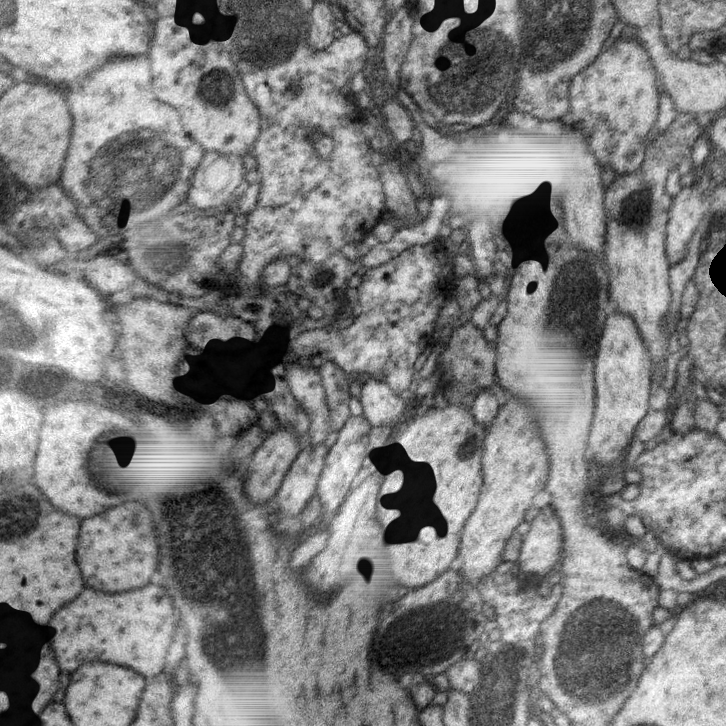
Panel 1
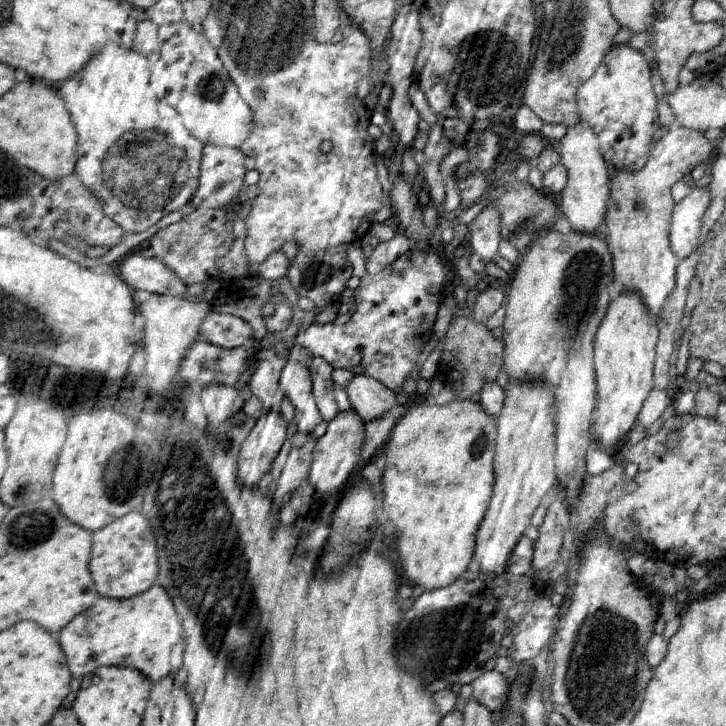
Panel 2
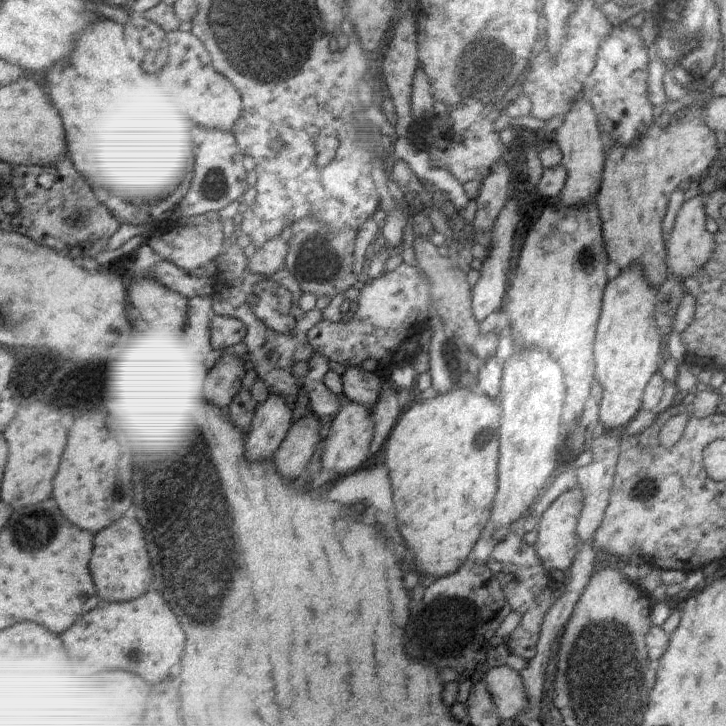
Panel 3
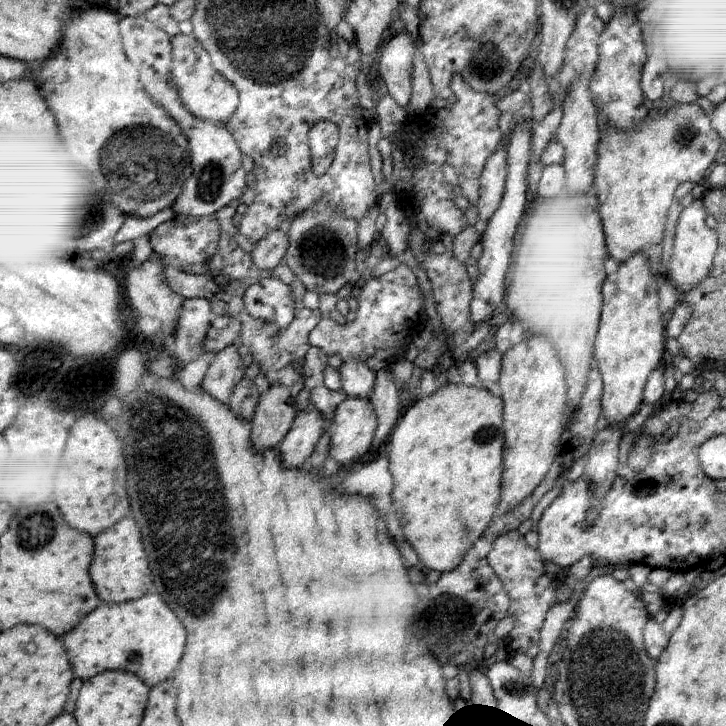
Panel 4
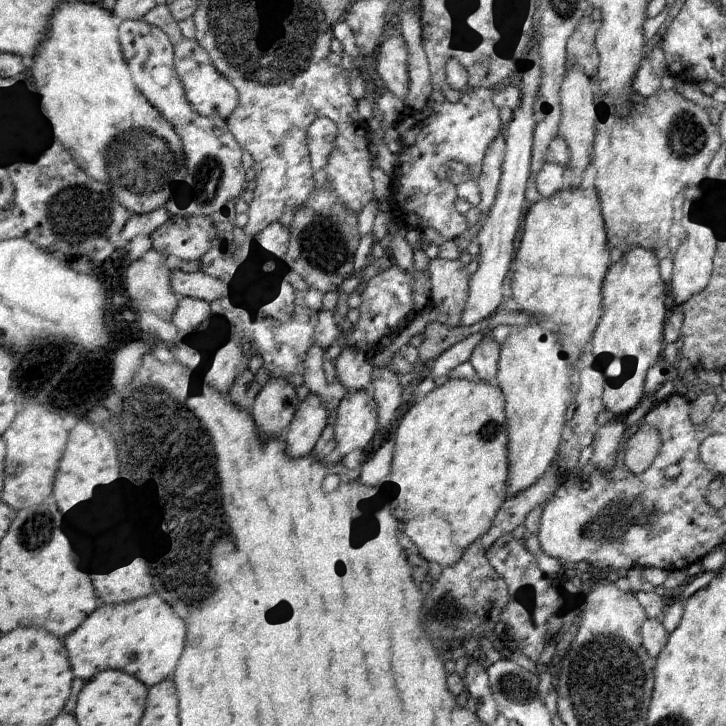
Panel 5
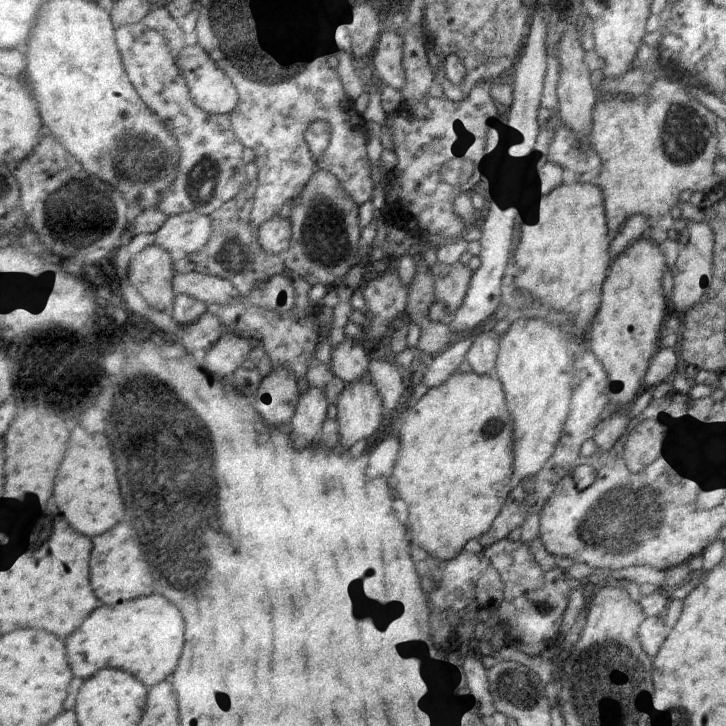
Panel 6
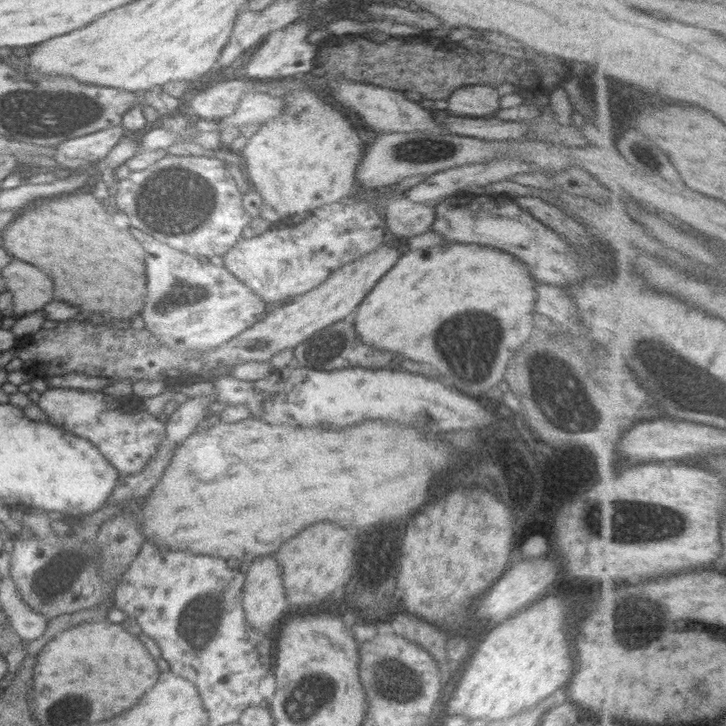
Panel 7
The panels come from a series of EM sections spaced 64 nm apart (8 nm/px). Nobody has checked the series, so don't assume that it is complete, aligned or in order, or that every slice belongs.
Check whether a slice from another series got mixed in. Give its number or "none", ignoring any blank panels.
7

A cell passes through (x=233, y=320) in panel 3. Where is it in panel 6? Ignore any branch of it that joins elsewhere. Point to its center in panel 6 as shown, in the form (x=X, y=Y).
(x=205, y=334)

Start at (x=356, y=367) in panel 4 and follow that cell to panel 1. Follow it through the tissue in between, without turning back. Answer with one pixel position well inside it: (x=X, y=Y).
(x=381, y=405)

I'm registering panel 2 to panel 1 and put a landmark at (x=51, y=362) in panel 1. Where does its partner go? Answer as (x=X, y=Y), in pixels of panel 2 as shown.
(x=84, y=367)

